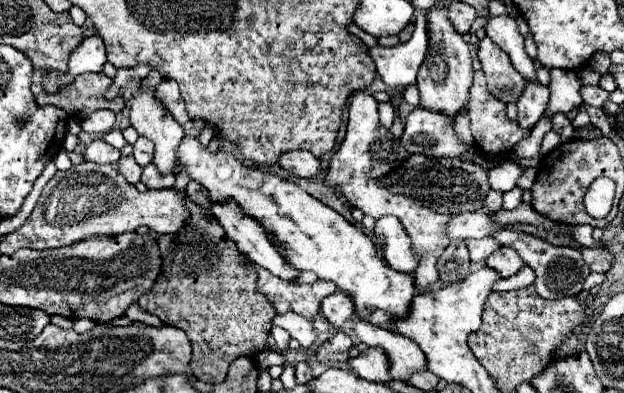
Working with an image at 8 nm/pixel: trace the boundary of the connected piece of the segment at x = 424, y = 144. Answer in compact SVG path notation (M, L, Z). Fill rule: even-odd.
M422 107L408 115L400 141L408 153L422 153L428 157L462 159L466 151L452 131L452 121Z

